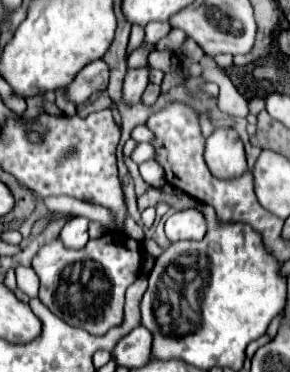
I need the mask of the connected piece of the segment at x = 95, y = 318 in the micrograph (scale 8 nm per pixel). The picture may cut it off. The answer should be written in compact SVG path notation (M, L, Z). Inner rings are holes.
M106 231L98 239L90 239L86 247L82 249L68 249L56 237L54 241L40 247L40 251L34 255L32 269L40 277L40 301L60 319L64 319L72 327L86 329L92 335L104 335L108 329L122 325L124 321L124 293L126 289L140 277L142 271L142 259L144 249L140 243L136 243L132 237L120 231Z

